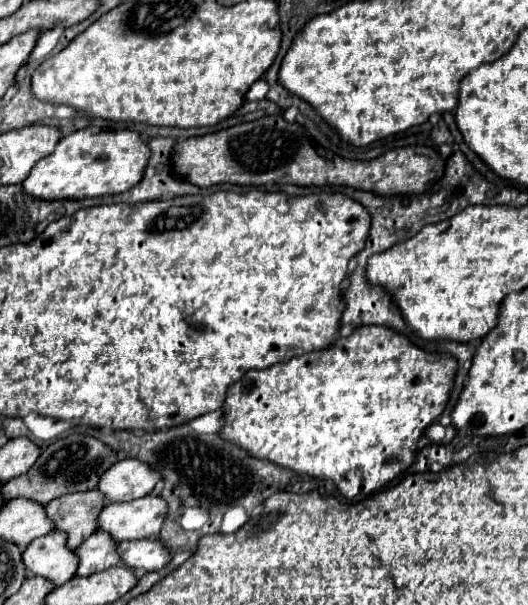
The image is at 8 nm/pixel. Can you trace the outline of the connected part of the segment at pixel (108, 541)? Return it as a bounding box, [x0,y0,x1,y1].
[74,530,120,576]

